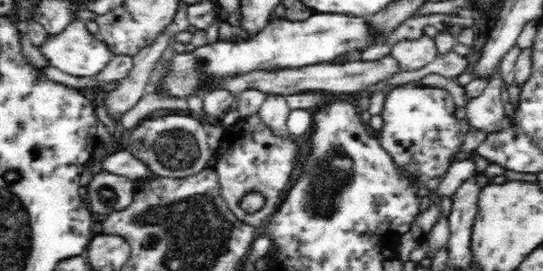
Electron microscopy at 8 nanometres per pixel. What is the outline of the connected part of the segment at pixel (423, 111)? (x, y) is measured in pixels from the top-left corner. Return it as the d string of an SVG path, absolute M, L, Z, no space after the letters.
M409 83L392 89L386 96L381 116L384 119L384 130L380 132L382 147L390 151L398 163L398 167L407 168L412 176L444 176L448 165L454 161L454 154L462 142L458 129L458 120L454 116L456 110L454 99L444 88L431 87L418 83Z

